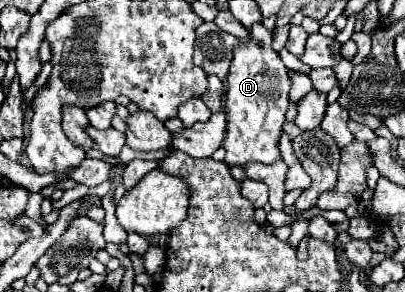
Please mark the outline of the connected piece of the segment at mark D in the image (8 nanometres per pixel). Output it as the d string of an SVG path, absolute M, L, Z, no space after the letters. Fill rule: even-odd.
M259 21L249 31L249 41L233 49L225 93L227 131L223 147L227 151L227 165L245 165L249 161L273 163L281 157L277 141L281 137L281 125L285 123L285 111L289 107L291 81L287 75L289 69L271 47L271 37L271 31Z

